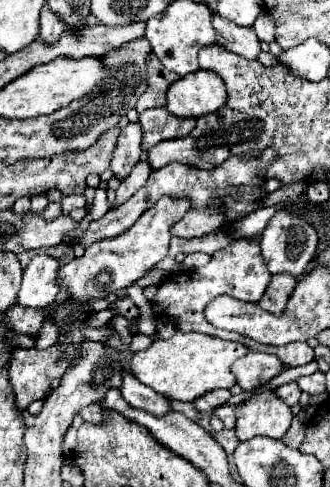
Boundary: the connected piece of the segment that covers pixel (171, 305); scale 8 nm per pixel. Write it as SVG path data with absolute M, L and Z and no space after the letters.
M237 239L233 241L229 247L217 251L213 255L213 259L203 267L203 269L193 269L193 271L179 271L169 275L157 289L157 295L151 301L151 309L157 317L169 317L171 321L175 321L177 329L183 333L189 331L197 331L197 333L205 333L205 335L213 335L213 337L221 337L221 339L229 339L229 341L237 341L249 349L255 351L267 351L273 353L281 359L283 367L299 367L305 363L313 361L313 349L303 343L303 347L265 347L259 343L253 343L253 339L245 339L243 335L231 333L231 331L217 331L217 327L209 327L203 309L205 303L209 303L209 299L215 299L219 295L231 295L235 299L241 301L251 301L251 303L259 303L259 299L263 297L267 285L271 281L269 271L265 271L265 263L261 263L261 251L257 251L257 241L251 239Z

